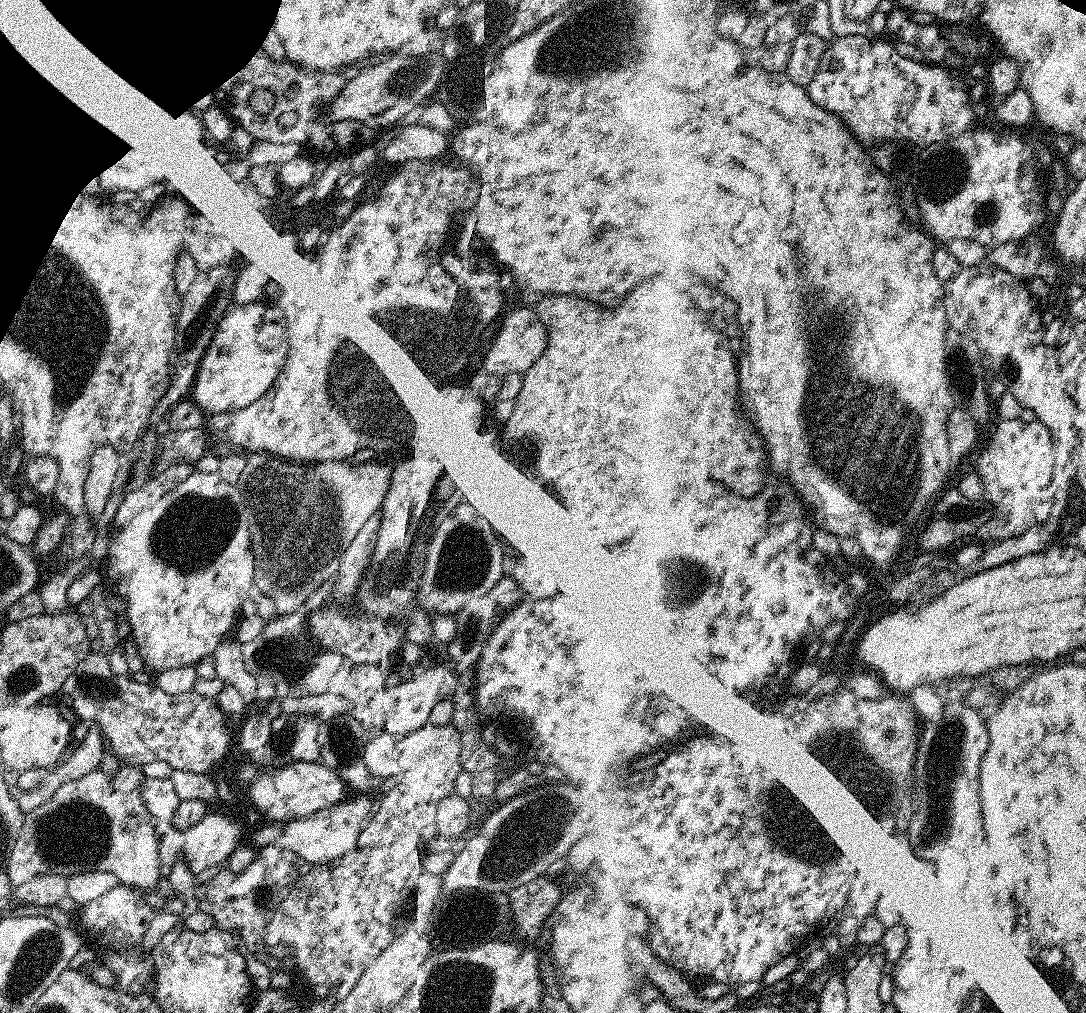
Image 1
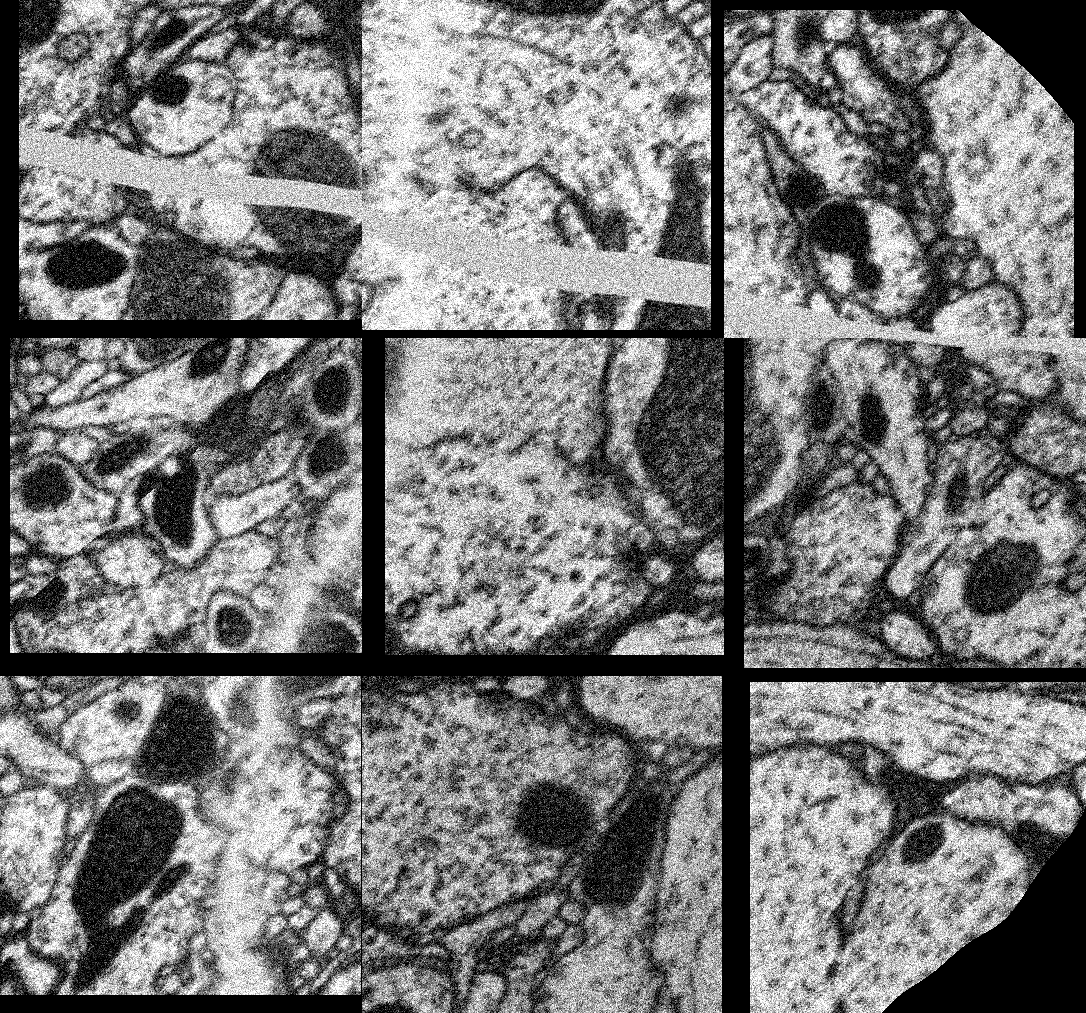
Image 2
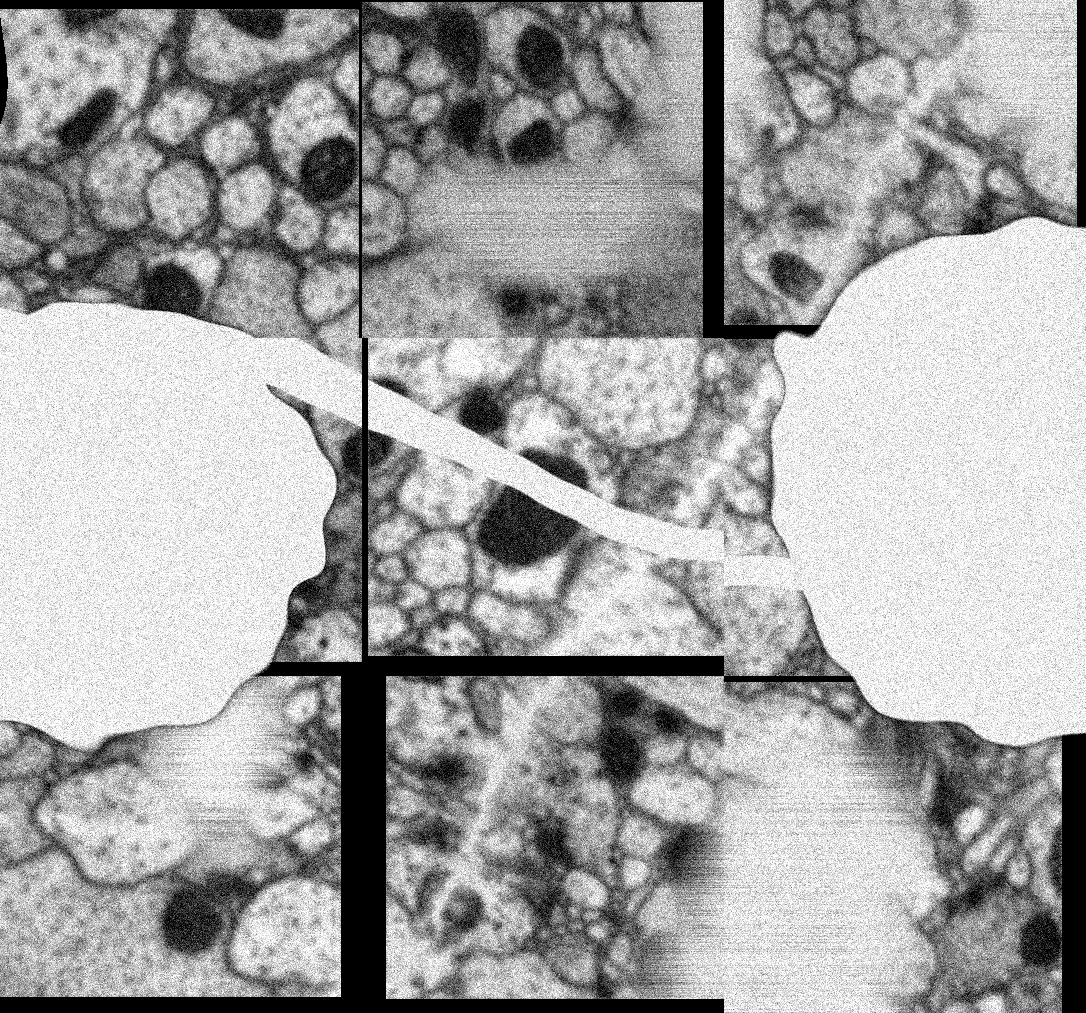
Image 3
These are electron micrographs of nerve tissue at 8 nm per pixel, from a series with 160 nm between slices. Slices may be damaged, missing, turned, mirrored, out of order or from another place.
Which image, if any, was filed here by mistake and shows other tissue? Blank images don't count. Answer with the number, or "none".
3

